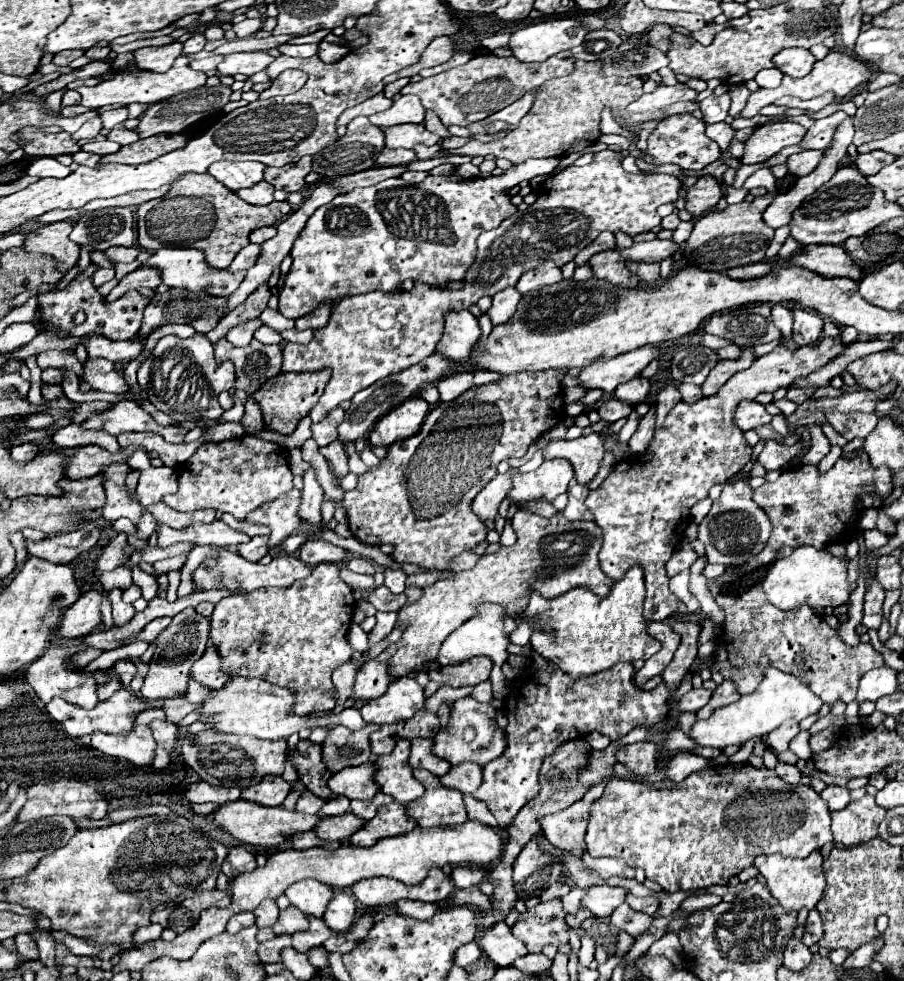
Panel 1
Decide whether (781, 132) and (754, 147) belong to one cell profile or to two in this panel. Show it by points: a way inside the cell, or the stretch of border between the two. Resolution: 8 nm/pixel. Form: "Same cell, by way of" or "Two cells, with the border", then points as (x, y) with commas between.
Same cell, by way of (768, 142)

